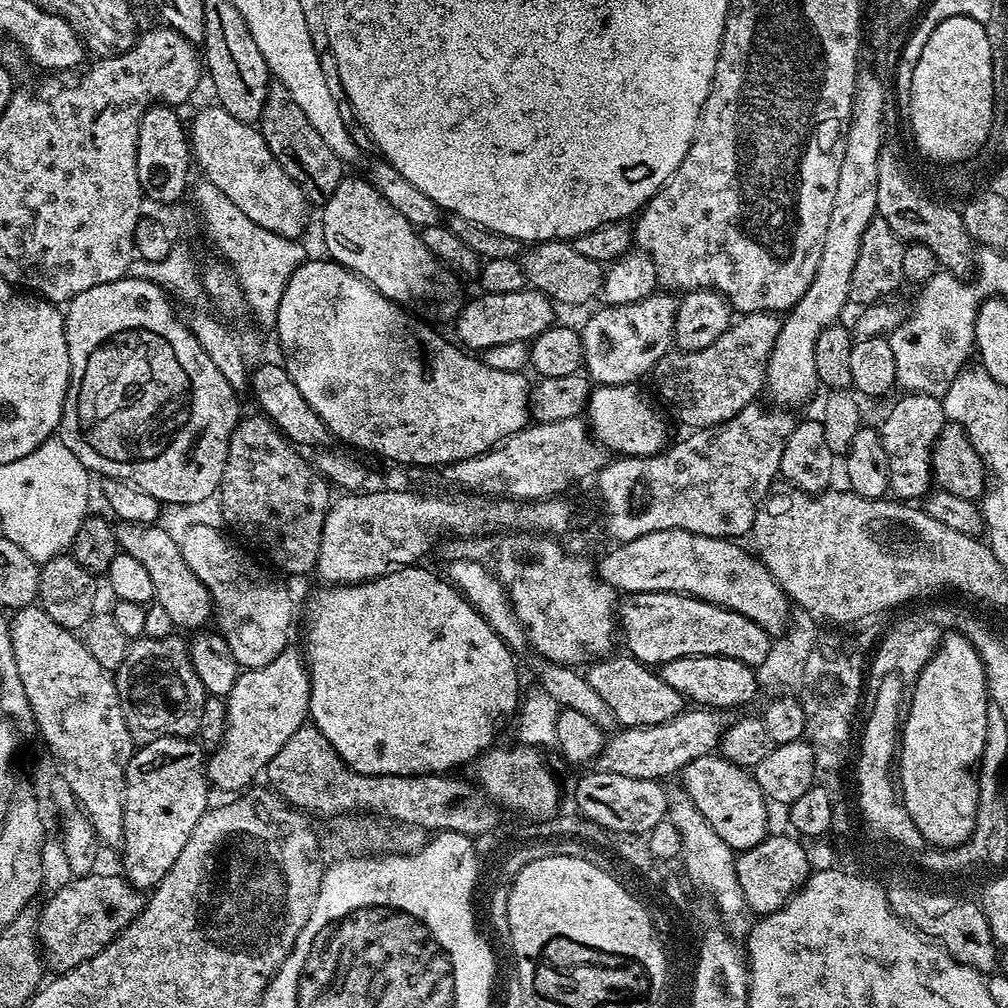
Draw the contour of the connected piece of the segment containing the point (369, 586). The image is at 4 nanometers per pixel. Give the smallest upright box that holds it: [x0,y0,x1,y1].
[306,566,522,776]

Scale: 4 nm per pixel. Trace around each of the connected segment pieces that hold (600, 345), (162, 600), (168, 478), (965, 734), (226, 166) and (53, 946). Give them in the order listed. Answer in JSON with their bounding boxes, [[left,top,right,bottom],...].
[[579,290,677,385],[115,521,214,629],[58,278,242,505],[898,630,990,850],[190,106,310,240],[36,874,146,973]]

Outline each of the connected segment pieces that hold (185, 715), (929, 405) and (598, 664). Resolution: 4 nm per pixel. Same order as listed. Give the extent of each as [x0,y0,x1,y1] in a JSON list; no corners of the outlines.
[[114,634,206,746],[878,392,946,502],[586,654,685,728]]

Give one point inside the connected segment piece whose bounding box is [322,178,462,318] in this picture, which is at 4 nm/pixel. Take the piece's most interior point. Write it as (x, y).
(364, 233)

